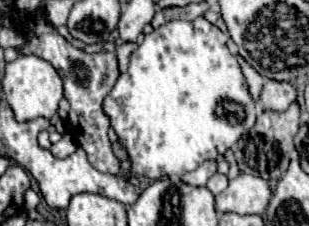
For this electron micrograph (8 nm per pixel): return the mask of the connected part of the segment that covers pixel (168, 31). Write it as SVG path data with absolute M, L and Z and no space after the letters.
M203 16L201 18L195 18L191 22L185 22L185 20L171 20L163 26L159 26L157 30L153 30L151 34L145 36L143 44L133 52L131 56L131 64L129 64L129 70L125 74L119 76L115 88L109 92L109 96L105 98L103 102L103 110L105 114L111 118L111 126L119 138L119 144L123 146L123 150L127 152L129 156L129 162L131 162L131 172L137 174L137 176L145 176L149 180L159 180L163 176L183 176L185 172L191 172L195 170L199 164L203 164L205 160L215 160L217 156L225 154L231 146L237 144L237 140L247 134L253 126L255 126L255 102L251 100L251 94L247 90L247 84L243 80L243 72L235 60L235 56L229 52L227 48L227 40L229 36L223 34L215 24L207 22Z

